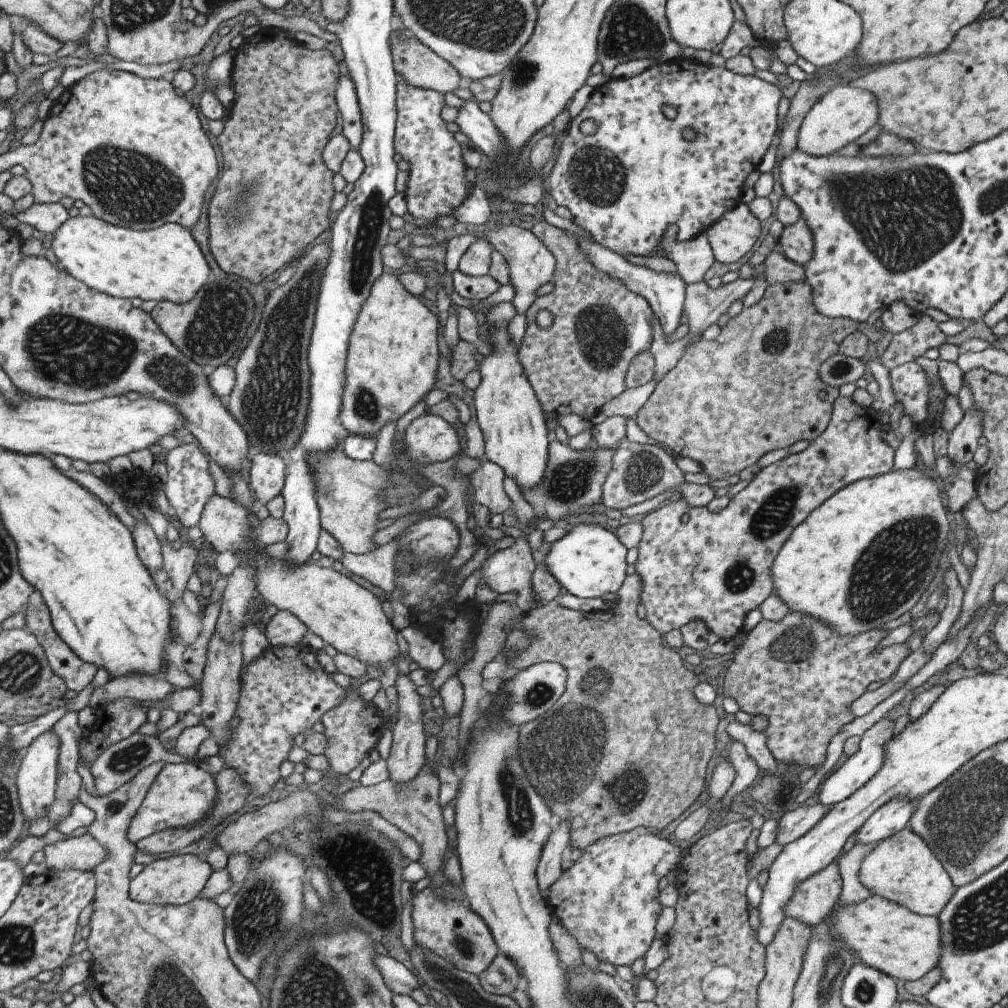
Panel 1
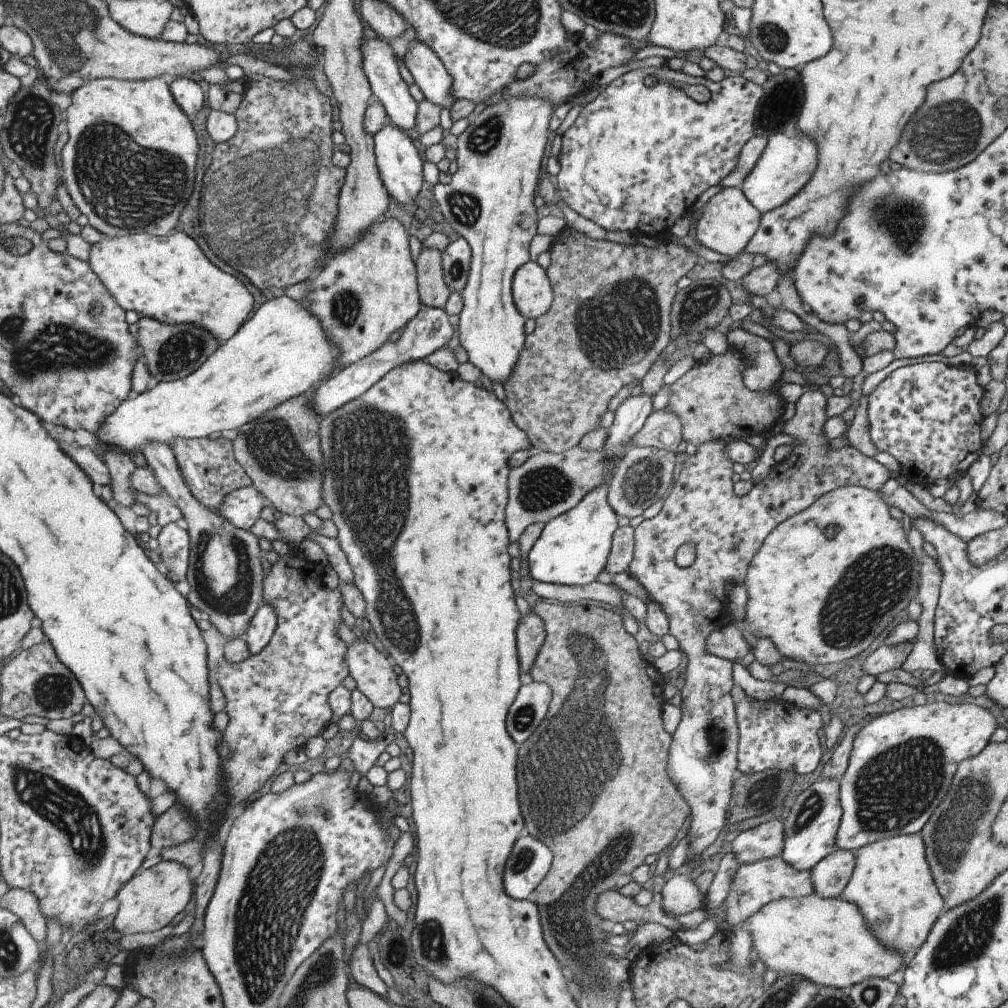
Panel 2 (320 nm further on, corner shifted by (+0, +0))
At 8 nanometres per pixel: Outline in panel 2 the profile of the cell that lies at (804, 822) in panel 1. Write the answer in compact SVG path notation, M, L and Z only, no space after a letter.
M771 820L740 832L730 843L733 858L740 865L779 856L784 841L782 830L782 822Z

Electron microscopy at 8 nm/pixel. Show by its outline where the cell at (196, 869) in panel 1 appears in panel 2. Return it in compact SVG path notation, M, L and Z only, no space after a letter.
M160 861L147 869L139 870L114 896L118 908L112 920L112 928L121 936L134 932L157 932L187 906L192 898L193 878L188 870L175 861Z

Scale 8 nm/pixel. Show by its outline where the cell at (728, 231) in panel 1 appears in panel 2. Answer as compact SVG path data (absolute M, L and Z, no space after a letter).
M739 187L714 189L703 198L700 207L701 216L695 226L697 240L721 256L733 258L741 253L759 226L759 211L751 206Z

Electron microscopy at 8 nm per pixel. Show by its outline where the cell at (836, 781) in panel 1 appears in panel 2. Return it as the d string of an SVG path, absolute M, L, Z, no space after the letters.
M815 780L810 785L802 786L794 798L788 816L782 821L783 846L781 857L793 870L810 870L824 856L831 854L836 848L835 835L842 815L838 797L838 780Z

